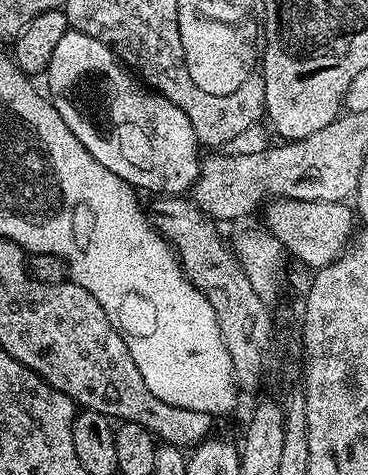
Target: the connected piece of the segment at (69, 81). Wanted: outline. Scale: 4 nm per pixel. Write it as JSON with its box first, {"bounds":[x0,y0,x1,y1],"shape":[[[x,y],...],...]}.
{"bounds":[43,31,201,195],"shape":[[[70,31],[59,39],[55,52],[51,54],[49,68],[43,74],[49,80],[47,96],[63,123],[83,143],[83,147],[107,171],[119,175],[127,184],[138,190],[150,189],[153,195],[181,195],[192,190],[197,174],[201,172],[201,161],[197,157],[199,142],[187,115],[175,107],[167,98],[146,87],[99,39],[86,33]]]}

